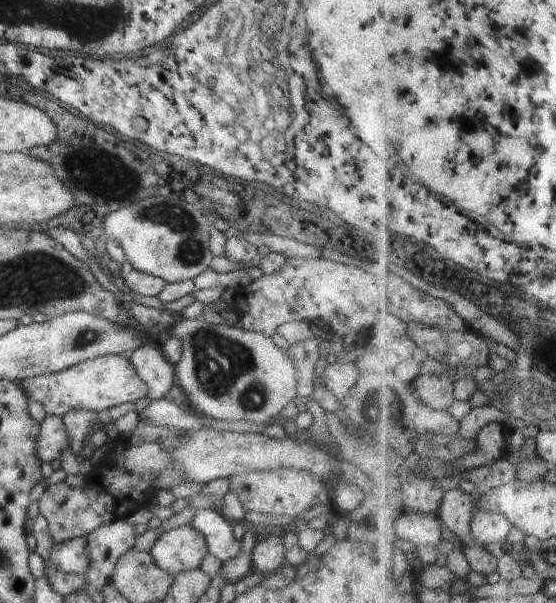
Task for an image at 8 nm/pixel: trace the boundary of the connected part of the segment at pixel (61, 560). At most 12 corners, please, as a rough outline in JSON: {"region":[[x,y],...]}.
{"region":[[85,537],[53,545],[58,571],[86,577],[90,551]]}

